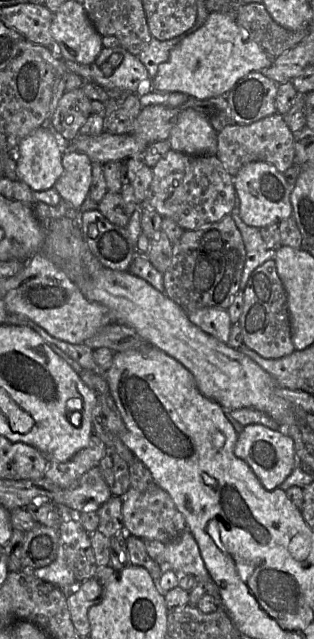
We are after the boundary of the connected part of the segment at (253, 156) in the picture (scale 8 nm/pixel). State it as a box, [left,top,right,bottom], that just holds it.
[216,113,296,177]

